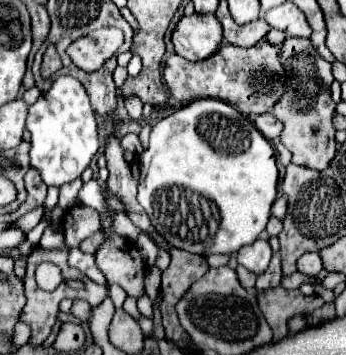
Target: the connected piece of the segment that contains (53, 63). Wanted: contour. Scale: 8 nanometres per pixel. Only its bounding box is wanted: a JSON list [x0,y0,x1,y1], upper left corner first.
[41,45,62,79]

